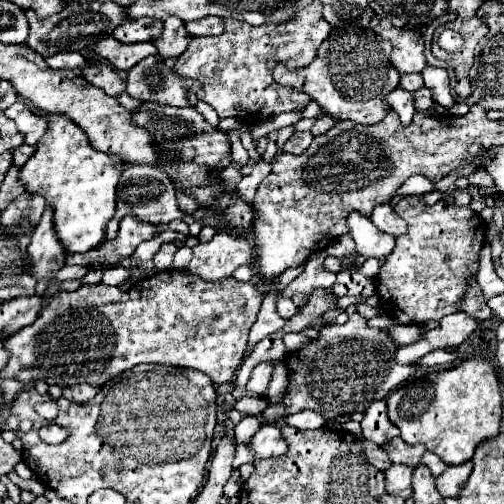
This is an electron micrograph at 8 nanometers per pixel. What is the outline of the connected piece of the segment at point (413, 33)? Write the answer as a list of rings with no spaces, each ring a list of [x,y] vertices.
[[[379,16],[371,18],[371,28],[381,38],[387,38],[393,44],[391,64],[399,70],[399,74],[421,72],[427,66],[423,56],[423,38],[417,30],[395,28],[389,20]]]

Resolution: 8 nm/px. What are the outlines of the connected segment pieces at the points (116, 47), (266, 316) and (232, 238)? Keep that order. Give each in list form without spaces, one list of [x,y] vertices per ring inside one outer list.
[[[113,36],[101,38],[93,50],[105,58],[111,66],[115,66],[117,70],[129,70],[133,68],[139,60],[147,58],[147,56],[157,56],[157,50],[151,42],[137,42],[137,44],[121,44],[119,40],[115,40]]]
[[[277,280],[269,282],[271,290],[263,296],[263,304],[261,304],[261,310],[259,310],[259,316],[255,320],[255,324],[251,326],[251,332],[249,332],[249,340],[247,340],[247,348],[253,348],[259,340],[263,340],[267,334],[273,334],[277,330],[281,330],[287,320],[283,320],[277,310],[275,310],[275,302],[279,298],[279,288],[277,288]]]
[[[219,228],[209,242],[199,242],[193,248],[187,272],[203,278],[205,282],[221,282],[231,278],[239,266],[253,264],[253,252],[253,238],[243,238],[237,232]]]

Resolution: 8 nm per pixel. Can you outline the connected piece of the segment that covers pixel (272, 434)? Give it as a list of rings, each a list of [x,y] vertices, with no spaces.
[[[263,424],[251,438],[251,448],[255,452],[255,458],[273,458],[287,452],[287,442],[283,440],[281,430],[275,424]]]

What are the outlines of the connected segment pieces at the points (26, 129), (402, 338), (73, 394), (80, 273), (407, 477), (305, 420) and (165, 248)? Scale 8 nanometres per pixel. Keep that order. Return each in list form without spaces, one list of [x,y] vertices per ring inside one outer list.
[[[21,100],[15,102],[13,106],[9,106],[9,108],[5,110],[5,114],[7,114],[7,118],[15,120],[17,130],[23,134],[23,140],[25,140],[27,144],[31,144],[31,146],[35,146],[35,144],[39,142],[39,138],[41,138],[41,136],[45,134],[45,130],[47,130],[47,120],[35,116],[35,114],[29,110],[29,106],[27,106],[25,102],[21,102]]]
[[[393,324],[389,328],[385,328],[385,332],[397,342],[397,346],[409,346],[413,342],[417,342],[423,334],[425,334],[425,328],[419,326],[419,324],[409,324],[409,326],[401,326],[401,324]]]
[[[77,384],[63,388],[63,396],[71,402],[89,402],[97,394],[97,388],[91,384]]]
[[[63,266],[61,270],[55,272],[55,280],[59,280],[59,282],[77,280],[77,278],[83,278],[87,272],[89,272],[89,268],[83,268],[83,266]]]
[[[391,464],[385,472],[387,478],[387,492],[401,496],[401,498],[411,498],[413,496],[413,488],[411,488],[411,476],[413,476],[413,468],[403,466],[403,464]]]
[[[303,410],[299,414],[287,416],[285,422],[289,422],[291,426],[295,426],[297,430],[313,430],[313,428],[321,428],[327,420],[321,414],[313,412],[313,410]]]
[[[173,242],[163,244],[163,246],[159,248],[159,252],[157,252],[155,258],[153,258],[153,262],[155,262],[155,270],[157,270],[157,272],[159,272],[159,270],[169,270],[169,268],[171,268],[175,250],[177,250],[177,246],[175,246]]]

